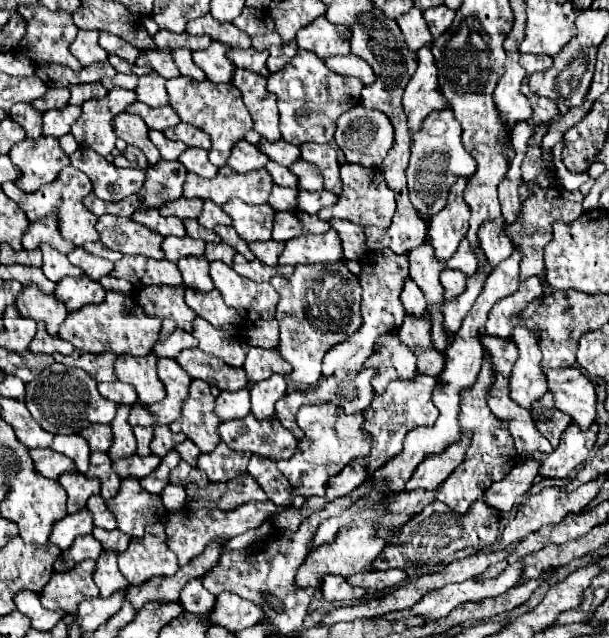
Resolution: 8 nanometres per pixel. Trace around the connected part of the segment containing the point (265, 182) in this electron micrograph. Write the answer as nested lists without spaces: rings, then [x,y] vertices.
[[[220,167],[214,179],[202,179],[188,173],[184,181],[184,197],[212,199],[216,205],[224,205],[232,197],[238,197],[248,205],[268,203],[270,189],[272,177],[266,169],[254,169],[252,173],[238,175],[228,167]]]

